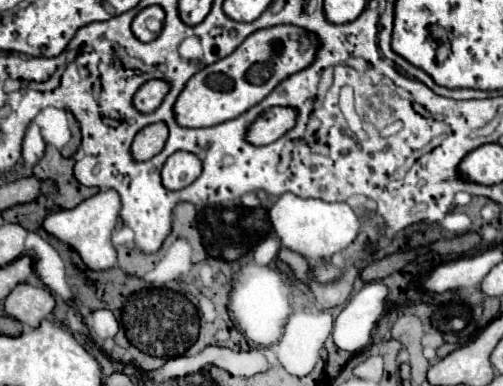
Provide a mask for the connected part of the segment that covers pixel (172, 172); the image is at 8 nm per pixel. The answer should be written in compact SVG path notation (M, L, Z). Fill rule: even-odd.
M174 152L162 168L162 184L168 190L182 190L202 172L202 162L192 152Z

